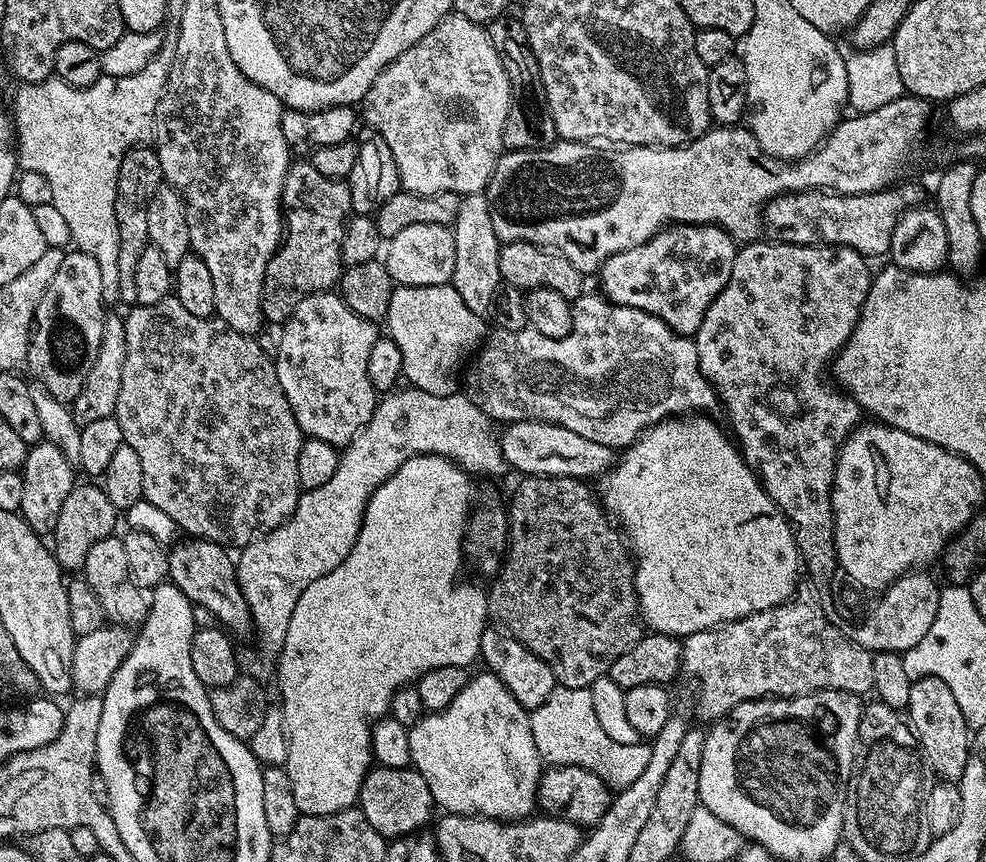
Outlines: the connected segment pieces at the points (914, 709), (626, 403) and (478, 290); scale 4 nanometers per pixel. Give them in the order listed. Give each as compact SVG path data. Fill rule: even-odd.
M933 676L913 679L906 716L920 740L920 751L926 757L927 767L931 771L933 768L941 781L959 782L968 761L970 729L966 718L962 718L962 710L958 710L954 694L950 694L950 686L946 686L942 678Z
M585 294L585 295L579 296L577 298L577 300L572 301L572 329L570 330L570 334L566 334L566 338L562 338L561 340L555 340L554 338L546 338L542 334L538 334L535 330L533 330L532 328L529 328L529 327L524 328L520 332L505 332L503 330L493 331L493 333L494 333L493 336L491 333L491 335L489 335L487 337L487 339L485 339L483 341L482 347L479 349L478 355L475 357L475 360L476 359L477 360L476 360L476 365L474 365L472 368L472 373L470 373L469 376L467 373L467 376L466 376L466 384L467 384L467 380L468 380L468 388L466 388L467 395L472 397L472 401L476 403L476 405L478 406L478 410L482 410L483 412L485 412L486 415L489 416L489 418L491 418L493 421L496 421L496 422L499 422L499 420L504 420L503 422L511 422L514 420L548 420L550 423L557 424L558 426L562 426L563 428L565 426L576 426L576 428L578 428L578 426L582 426L582 425L580 425L580 422L582 422L582 412L588 412L588 414L590 414L590 416L596 416L596 410L598 410L598 408L600 408L600 410L604 410L604 412L608 412L608 416L616 416L616 414L624 414L624 412L626 412L626 410L632 410L632 408L636 408L636 410L638 410L638 408L642 408L642 410L646 410L646 408L650 408L650 400L652 400L652 378L660 378L660 380L664 380L664 378L666 378L666 376L664 376L664 374L666 374L666 372L668 372L668 370L656 370L656 368L658 368L658 366L648 366L648 370L646 370L646 366L644 366L644 364L650 364L650 362L654 362L654 364L656 364L656 362L658 362L658 364L664 364L664 366L668 366L668 368L670 368L670 372L674 372L674 384L684 384L684 390L682 390L682 392L684 392L684 394L688 394L688 400L690 400L690 398L692 398L692 414L696 414L696 413L708 414L713 411L711 409L712 407L714 407L714 406L717 407L718 401L716 398L716 392L710 386L710 382L700 372L700 367L698 366L698 356L696 354L695 339L692 339L692 338L689 338L686 336L680 336L676 332L672 332L670 330L670 326L666 326L666 322L662 322L656 316L651 316L650 314L646 314L642 310L638 310L637 308L631 308L630 306L618 306L617 304L611 304L610 301L604 299L603 295L600 295L600 294L595 294L595 295L596 296L591 296L591 294ZM628 372L632 372L632 374L636 374L636 376L640 376L640 374L642 374L642 376L646 376L646 374L648 374L648 376L652 376L652 378L650 378L650 380L648 380L648 382L646 382L646 380L642 380L642 382L638 382L638 380L632 380L632 374L628 374ZM582 396L584 396L584 398L588 398L588 400L592 400L592 404L590 404L590 406L588 406L588 408L586 408L586 406L584 406L584 404L588 404L588 402L582 402L582 400L580 400L580 398L582 398Z
M470 192L461 199L458 218L451 225L454 234L454 274L450 281L452 287L462 294L462 302L484 318L493 311L497 292L502 287L498 270L500 241L494 234L494 222L490 222L490 206L484 192Z

